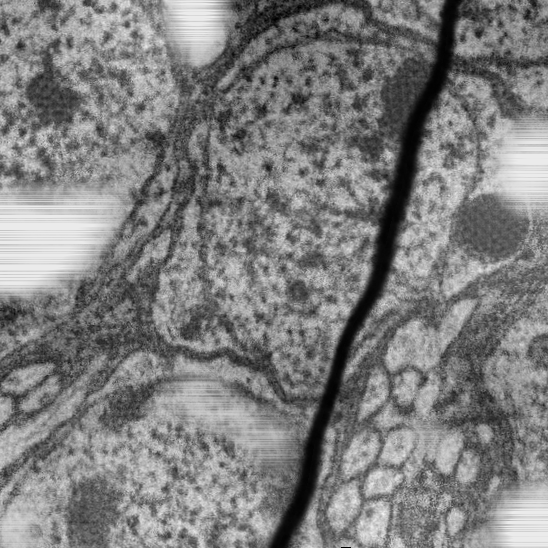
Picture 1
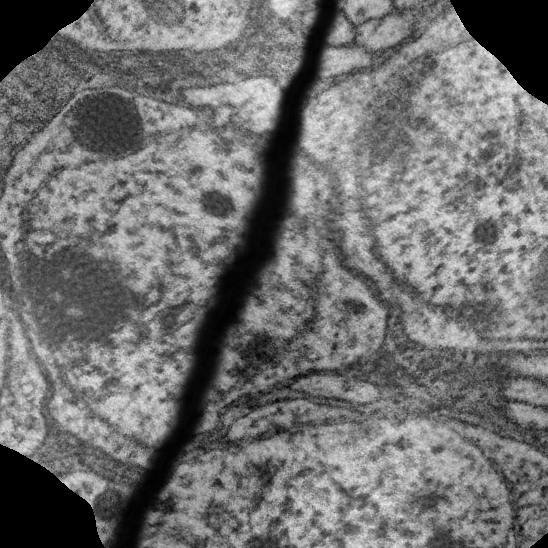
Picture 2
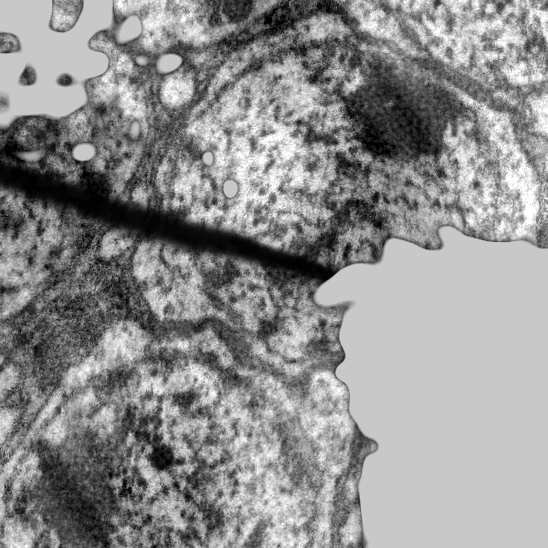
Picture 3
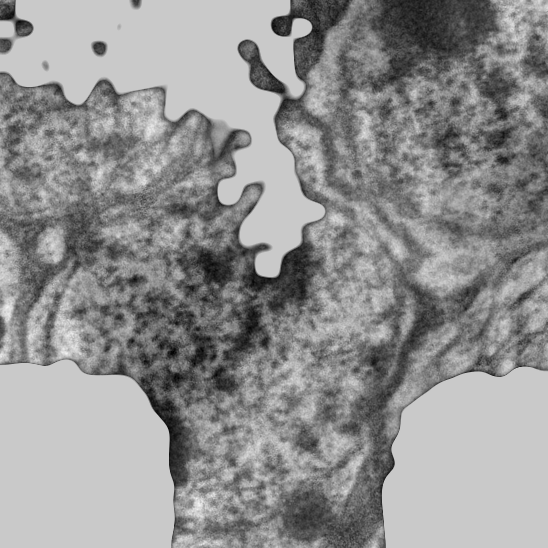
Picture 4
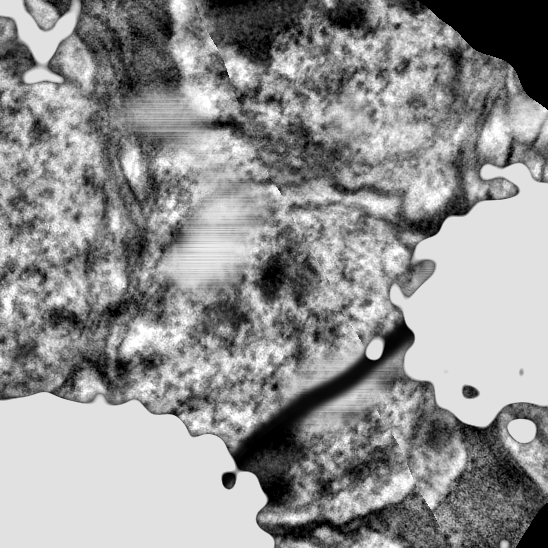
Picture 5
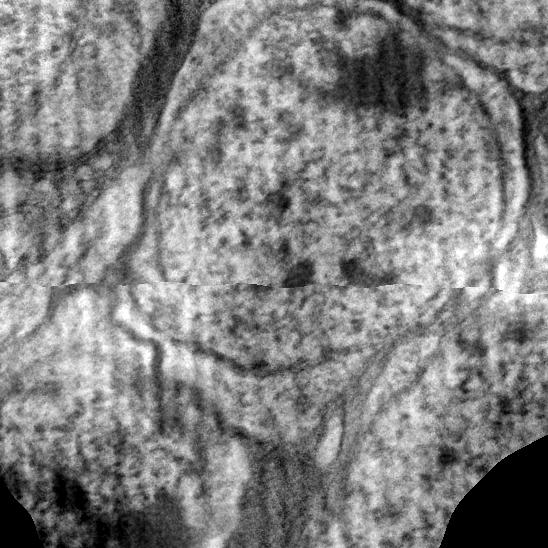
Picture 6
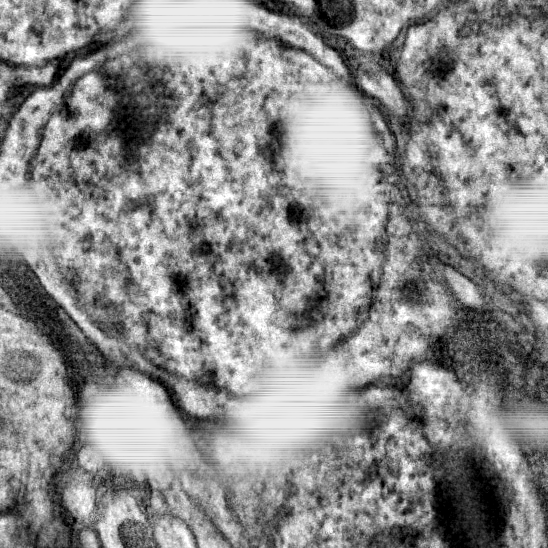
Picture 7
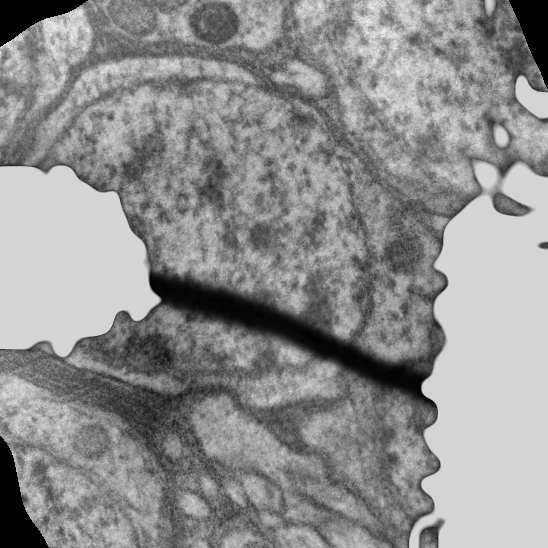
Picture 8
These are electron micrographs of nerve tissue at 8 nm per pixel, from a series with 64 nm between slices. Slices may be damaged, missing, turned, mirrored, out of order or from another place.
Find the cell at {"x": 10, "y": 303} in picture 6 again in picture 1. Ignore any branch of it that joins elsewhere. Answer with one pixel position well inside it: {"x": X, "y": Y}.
{"x": 360, "y": 453}

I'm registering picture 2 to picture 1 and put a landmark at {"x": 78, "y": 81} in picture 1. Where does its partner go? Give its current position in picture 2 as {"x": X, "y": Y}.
{"x": 236, "y": 547}

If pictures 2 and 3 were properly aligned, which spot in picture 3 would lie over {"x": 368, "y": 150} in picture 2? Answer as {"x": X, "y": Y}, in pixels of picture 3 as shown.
{"x": 288, "y": 418}

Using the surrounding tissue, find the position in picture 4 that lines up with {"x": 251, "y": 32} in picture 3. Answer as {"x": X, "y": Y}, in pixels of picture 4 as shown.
{"x": 17, "y": 335}

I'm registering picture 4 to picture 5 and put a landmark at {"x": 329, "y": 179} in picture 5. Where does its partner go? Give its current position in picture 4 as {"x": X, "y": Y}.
{"x": 379, "y": 200}

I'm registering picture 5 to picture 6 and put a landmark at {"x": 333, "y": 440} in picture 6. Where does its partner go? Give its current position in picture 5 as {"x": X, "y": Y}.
{"x": 128, "y": 160}

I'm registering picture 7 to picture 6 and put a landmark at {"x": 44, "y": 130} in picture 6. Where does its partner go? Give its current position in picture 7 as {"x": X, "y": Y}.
{"x": 35, "y": 429}

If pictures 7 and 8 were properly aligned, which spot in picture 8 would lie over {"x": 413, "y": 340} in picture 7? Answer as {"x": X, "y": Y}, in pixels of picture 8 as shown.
{"x": 420, "y": 303}

